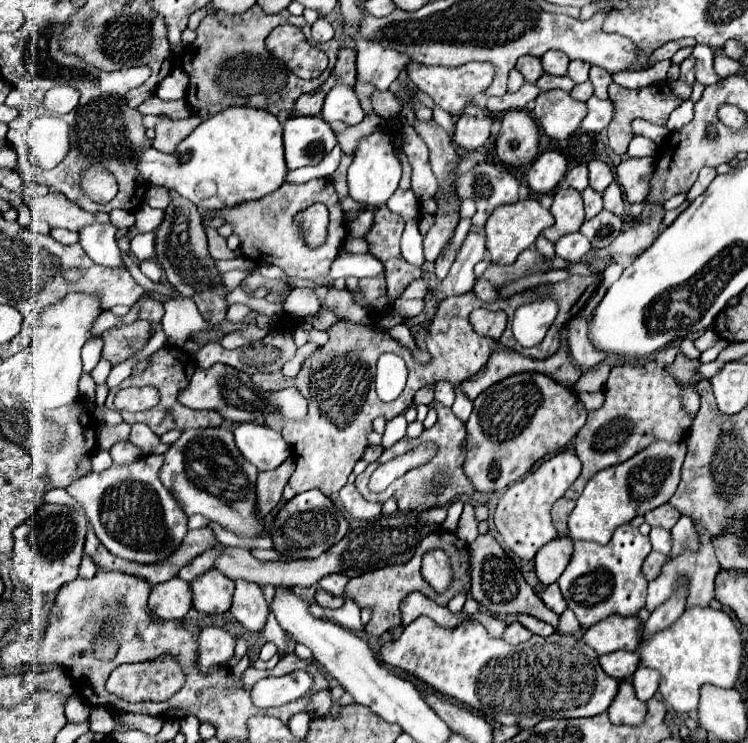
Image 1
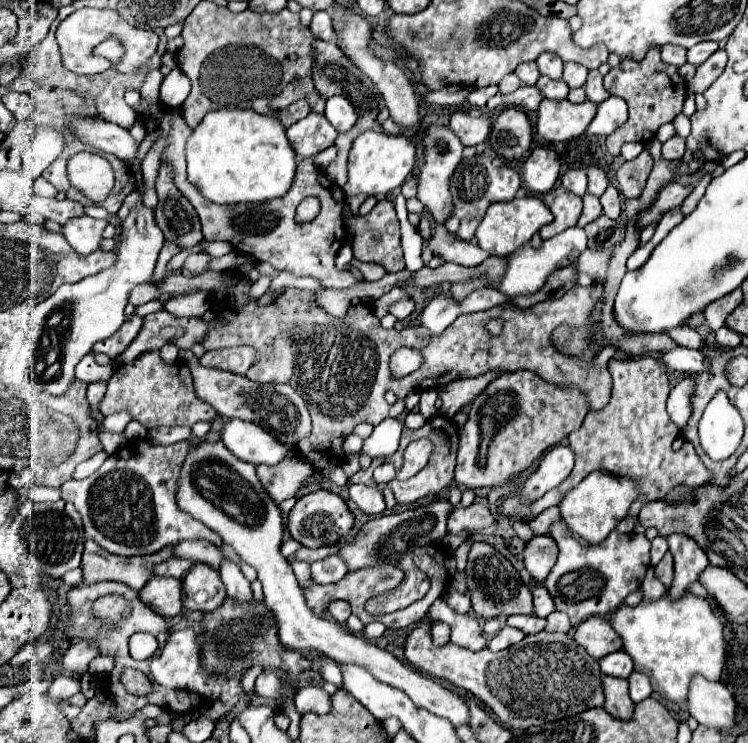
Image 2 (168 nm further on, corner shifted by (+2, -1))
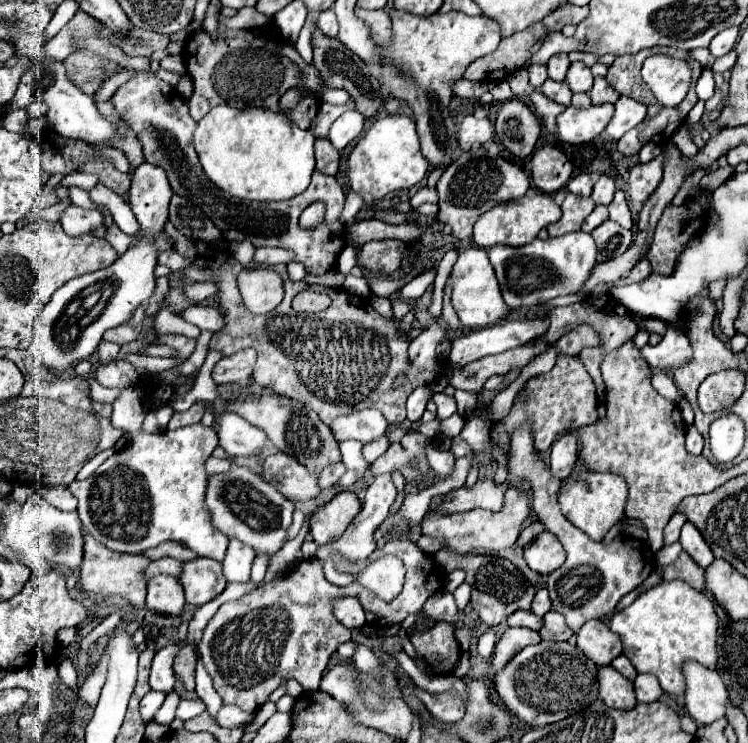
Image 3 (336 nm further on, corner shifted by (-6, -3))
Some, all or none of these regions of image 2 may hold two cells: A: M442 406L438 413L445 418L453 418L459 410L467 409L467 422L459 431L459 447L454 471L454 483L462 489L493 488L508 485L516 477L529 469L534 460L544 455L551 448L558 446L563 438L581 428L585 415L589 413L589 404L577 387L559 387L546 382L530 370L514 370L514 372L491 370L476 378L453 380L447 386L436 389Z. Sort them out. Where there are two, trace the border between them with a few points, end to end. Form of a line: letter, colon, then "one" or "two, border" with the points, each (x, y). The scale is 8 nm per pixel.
A: two, border (502, 371), (484, 390), (467, 408)

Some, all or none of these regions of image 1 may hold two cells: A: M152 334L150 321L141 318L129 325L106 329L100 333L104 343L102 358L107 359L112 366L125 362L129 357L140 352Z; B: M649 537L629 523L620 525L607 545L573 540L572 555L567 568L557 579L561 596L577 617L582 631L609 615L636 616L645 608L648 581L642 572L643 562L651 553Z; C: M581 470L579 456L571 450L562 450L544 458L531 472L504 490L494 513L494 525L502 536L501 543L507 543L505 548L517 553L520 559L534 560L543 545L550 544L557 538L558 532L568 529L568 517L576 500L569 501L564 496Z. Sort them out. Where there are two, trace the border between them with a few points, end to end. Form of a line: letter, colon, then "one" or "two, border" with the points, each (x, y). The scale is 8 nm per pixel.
A: one
B: one
C: two, border (563, 498), (559, 498), (550, 509), (550, 518), (557, 532)

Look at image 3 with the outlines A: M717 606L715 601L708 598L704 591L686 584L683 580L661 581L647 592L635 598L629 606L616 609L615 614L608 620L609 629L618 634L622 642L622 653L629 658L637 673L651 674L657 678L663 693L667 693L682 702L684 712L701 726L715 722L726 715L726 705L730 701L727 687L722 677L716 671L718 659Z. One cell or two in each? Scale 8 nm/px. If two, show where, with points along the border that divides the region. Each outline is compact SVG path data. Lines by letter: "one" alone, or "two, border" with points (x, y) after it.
A: two, border (715, 669), (707, 667), (694, 659), (688, 659), (681, 667), (685, 683), (681, 698)

